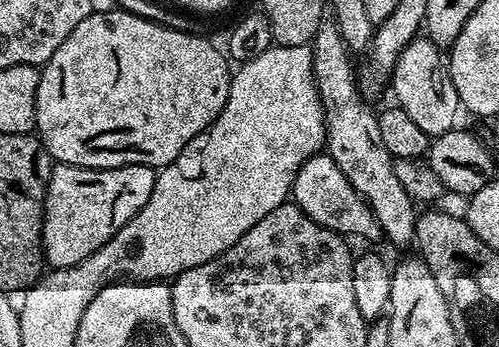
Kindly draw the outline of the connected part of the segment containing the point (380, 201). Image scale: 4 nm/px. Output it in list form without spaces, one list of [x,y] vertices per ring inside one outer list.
[[[331,21],[324,22],[312,38],[311,45],[315,85],[318,87],[319,98],[322,99],[326,119],[325,147],[328,156],[334,159],[349,183],[366,199],[384,238],[387,237],[401,253],[406,252],[414,246],[417,207],[397,179],[395,161],[381,140],[376,114],[371,113],[357,94],[349,59],[350,50],[344,43],[339,28]]]

